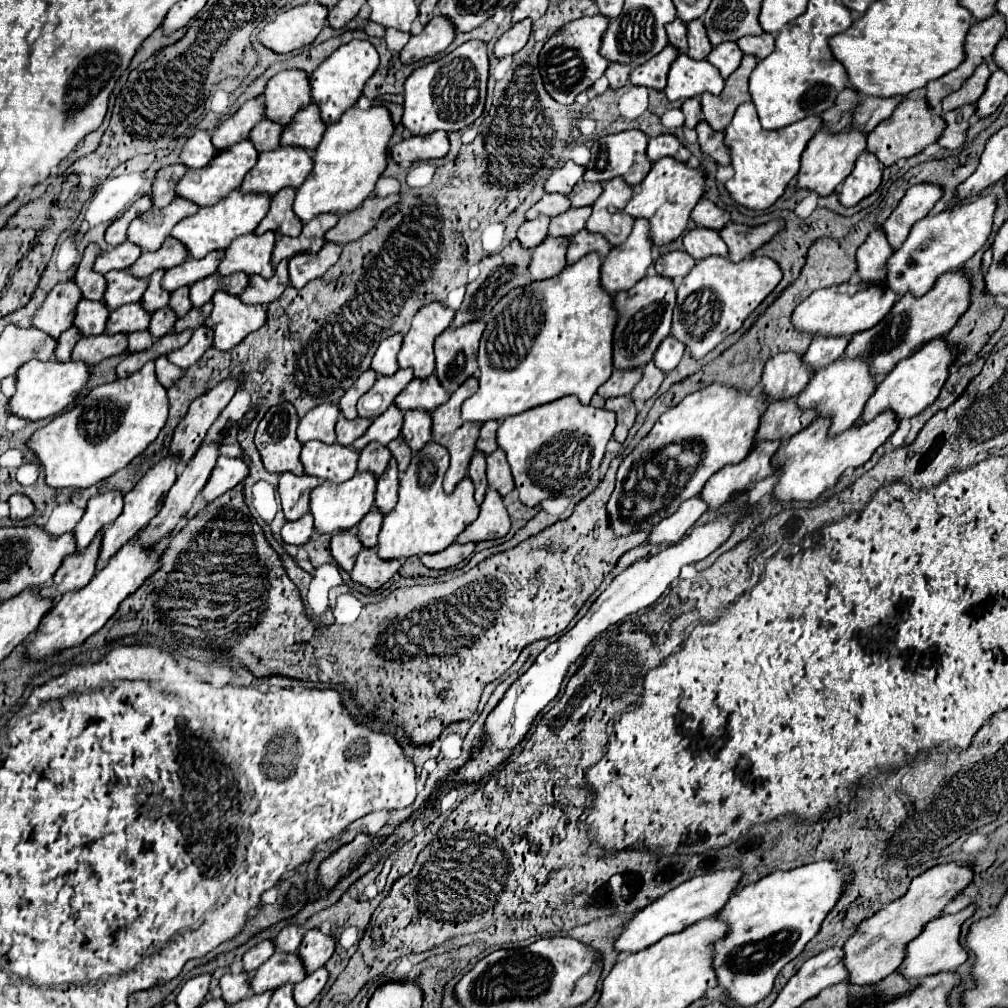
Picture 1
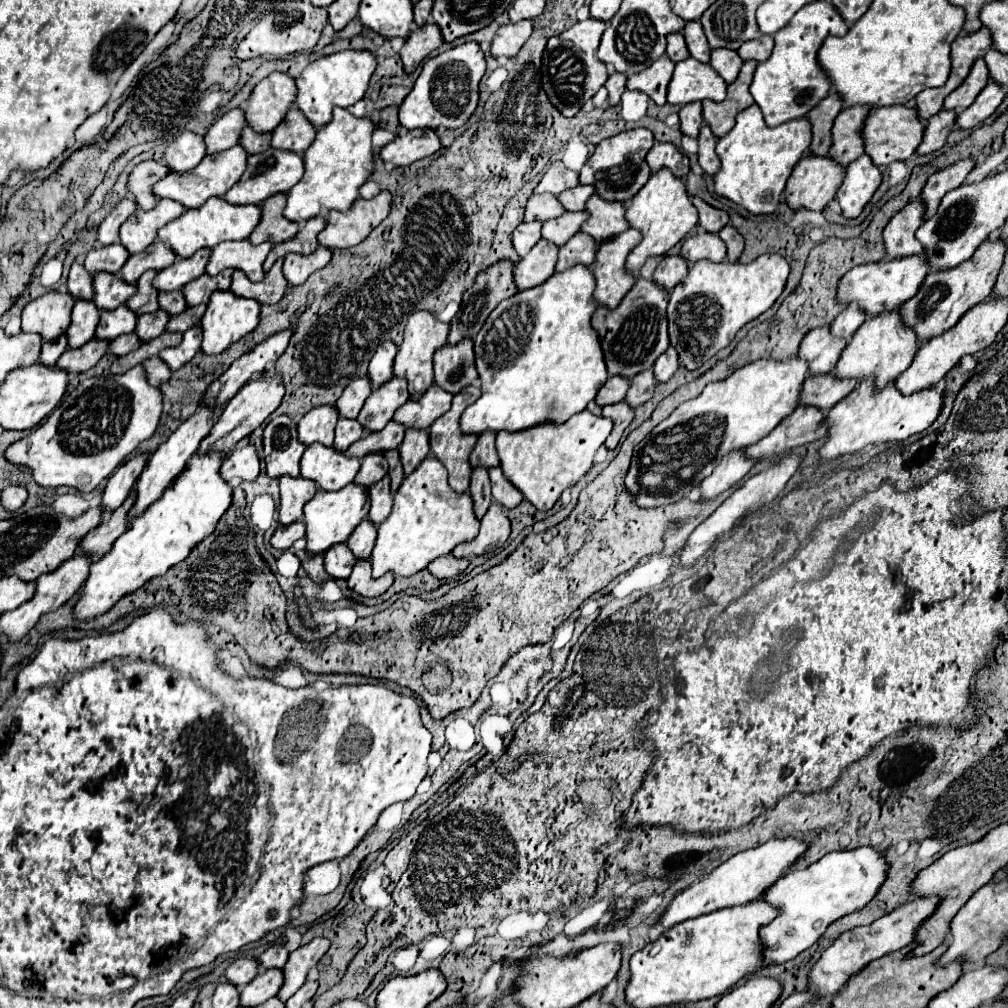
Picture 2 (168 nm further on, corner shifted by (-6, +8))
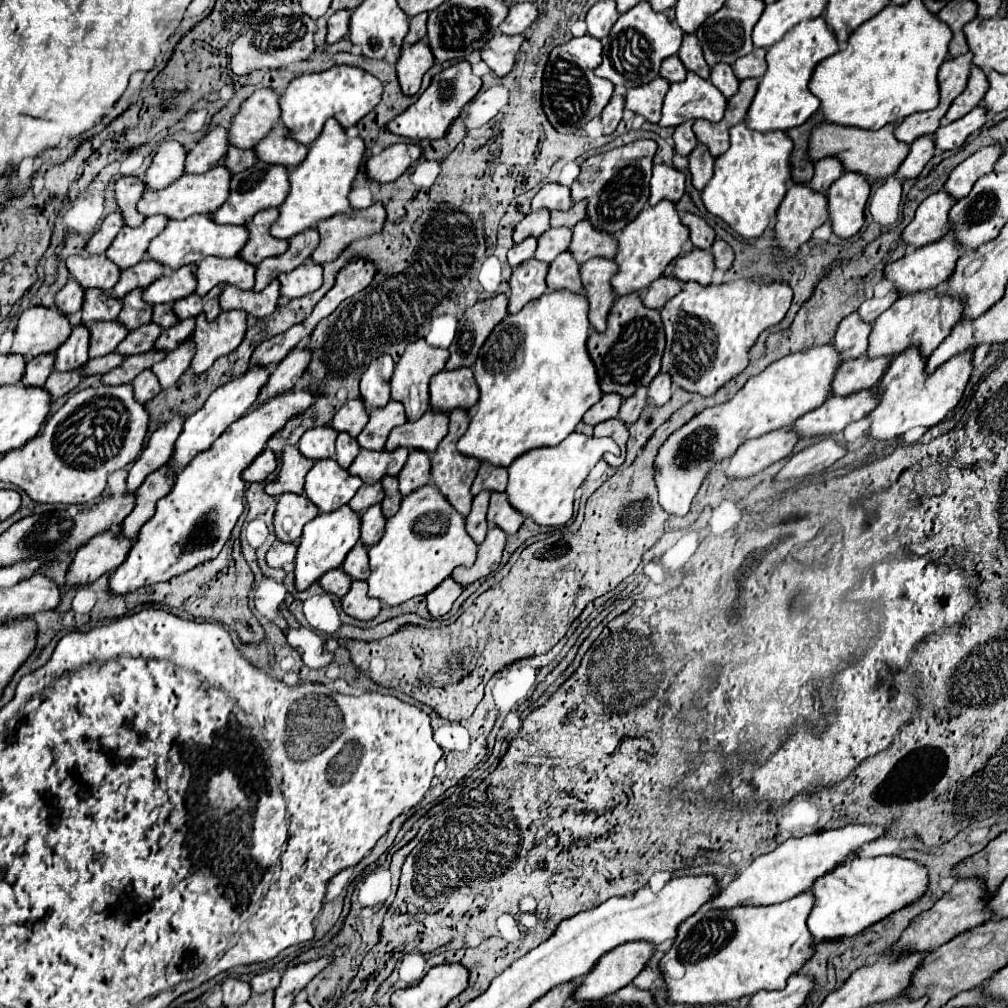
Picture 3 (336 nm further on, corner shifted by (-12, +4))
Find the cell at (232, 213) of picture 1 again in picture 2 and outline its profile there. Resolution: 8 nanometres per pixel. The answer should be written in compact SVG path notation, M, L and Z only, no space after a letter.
M212 198L202 208L196 208L192 212L184 212L180 218L162 226L158 230L158 238L166 246L170 246L174 254L178 254L180 258L188 258L200 248L214 248L216 244L228 242L228 240L232 240L232 242L246 240L258 222L260 222L260 208L258 206L232 208L230 204L224 204L222 198Z

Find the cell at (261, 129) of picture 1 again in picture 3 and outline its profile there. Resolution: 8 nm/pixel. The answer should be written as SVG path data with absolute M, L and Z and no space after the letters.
M228 148L228 158L226 158L226 166L230 168L232 174L238 174L250 166L254 166L254 150L242 150L242 148Z

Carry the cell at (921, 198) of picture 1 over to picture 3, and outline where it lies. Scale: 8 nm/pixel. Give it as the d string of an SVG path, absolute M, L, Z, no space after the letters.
M986 146L972 154L970 158L966 158L962 164L958 164L958 168L954 168L954 172L950 172L944 184L944 192L948 192L956 200L968 196L974 182L994 168L1000 154L1002 154L1000 146Z

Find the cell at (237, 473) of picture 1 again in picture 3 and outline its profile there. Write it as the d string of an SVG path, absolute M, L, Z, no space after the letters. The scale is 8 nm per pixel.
M264 450L262 456L256 456L254 464L250 464L250 468L246 468L246 472L242 472L242 478L248 484L264 482L274 470L276 470L276 456L270 450Z

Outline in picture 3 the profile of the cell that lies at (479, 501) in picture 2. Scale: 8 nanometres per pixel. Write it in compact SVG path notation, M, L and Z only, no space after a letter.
M480 492L474 502L472 502L472 510L466 516L466 530L468 534L474 538L476 544L482 544L482 540L486 538L486 512L488 512L488 500L490 500L490 492Z

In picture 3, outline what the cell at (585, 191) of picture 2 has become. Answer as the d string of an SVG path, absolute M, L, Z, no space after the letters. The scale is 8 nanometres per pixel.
M582 200L582 202L574 202L568 210L552 212L550 224L552 224L554 228L558 228L558 226L568 226L568 228L572 228L574 224L578 224L578 222L584 220L584 218L586 218L586 202Z

